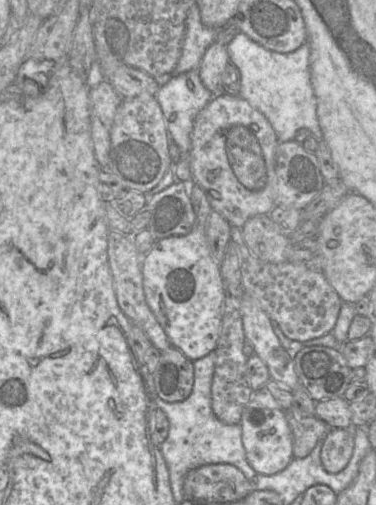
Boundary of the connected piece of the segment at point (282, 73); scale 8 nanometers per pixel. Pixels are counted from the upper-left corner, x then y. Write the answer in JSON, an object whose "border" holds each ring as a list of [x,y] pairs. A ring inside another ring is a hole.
{"border":[[[240,32],[229,42],[227,51],[230,62],[240,72],[241,85],[239,96],[267,118],[279,142],[294,140],[296,132],[301,128],[308,129],[318,141],[322,140],[323,134],[317,117],[317,99],[311,82],[310,45],[308,41],[304,42],[293,52],[279,53],[264,48],[246,34]]]}

